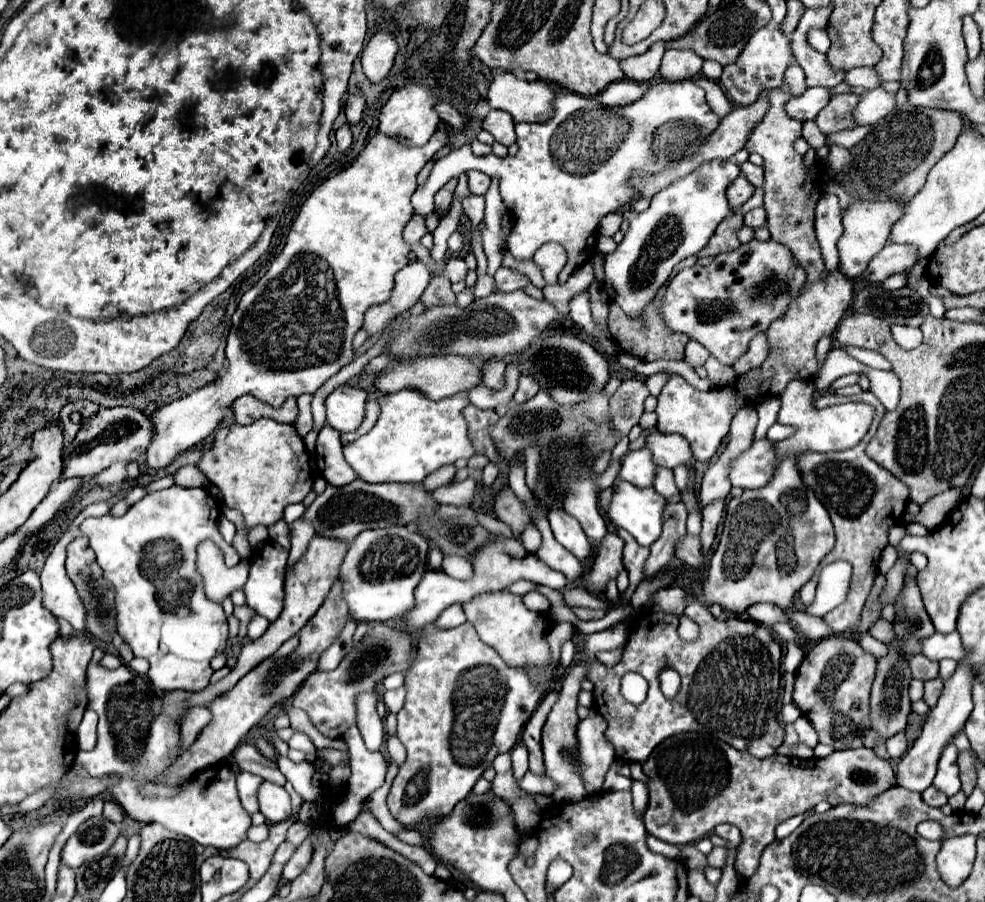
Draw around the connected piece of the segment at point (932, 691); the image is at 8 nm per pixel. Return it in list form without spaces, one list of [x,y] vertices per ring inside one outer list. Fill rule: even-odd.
[[[939,678],[925,682],[925,696],[923,696],[923,700],[925,700],[925,704],[927,704],[929,708],[933,708],[933,706],[937,704],[941,690],[943,690],[943,682],[941,682]]]

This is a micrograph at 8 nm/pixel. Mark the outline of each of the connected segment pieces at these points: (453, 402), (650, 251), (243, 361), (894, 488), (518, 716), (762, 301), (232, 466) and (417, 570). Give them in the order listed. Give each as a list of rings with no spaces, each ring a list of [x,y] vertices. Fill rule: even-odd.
[[[403,390],[379,396],[381,414],[375,426],[355,442],[343,446],[345,460],[367,482],[423,482],[439,466],[453,464],[457,458],[475,454],[467,436],[467,424],[461,410],[467,406],[467,392],[443,400],[429,400],[417,390]]]
[[[703,162],[691,174],[657,192],[645,212],[637,214],[631,210],[623,211],[622,218],[628,219],[629,230],[625,232],[625,238],[617,250],[605,256],[603,288],[609,300],[617,302],[627,316],[639,318],[653,302],[659,288],[667,282],[675,264],[697,254],[709,242],[719,222],[731,214],[725,190],[739,174],[741,170],[733,162]]]
[[[445,126],[437,128],[431,140],[419,148],[405,146],[399,140],[377,132],[349,168],[325,180],[311,192],[287,234],[283,252],[273,260],[269,272],[243,294],[233,314],[233,328],[225,348],[229,360],[227,372],[193,394],[159,408],[151,416],[155,424],[155,440],[147,448],[145,464],[149,468],[167,468],[179,454],[205,440],[221,424],[225,410],[229,410],[239,396],[251,394],[277,408],[289,396],[299,398],[301,394],[313,394],[353,360],[351,340],[363,326],[365,310],[389,300],[393,276],[411,262],[411,250],[401,234],[413,216],[411,196],[417,188],[415,178],[447,140]]]
[[[861,392],[859,396],[851,396],[851,398],[843,398],[839,396],[843,402],[865,402],[869,406],[875,408],[875,418],[873,418],[873,426],[869,428],[869,432],[865,434],[865,438],[843,452],[827,452],[827,454],[819,454],[819,452],[805,452],[799,454],[795,460],[797,462],[797,470],[803,478],[803,482],[815,492],[815,496],[821,500],[821,504],[827,508],[833,526],[835,526],[835,534],[837,534],[837,544],[835,548],[821,560],[817,572],[813,574],[813,578],[801,588],[799,598],[803,604],[811,604],[815,598],[815,586],[817,586],[817,576],[819,570],[835,560],[845,560],[853,566],[853,580],[851,580],[851,588],[849,588],[849,596],[847,600],[835,608],[833,612],[829,612],[825,616],[825,622],[837,632],[851,632],[855,626],[859,626],[861,620],[861,610],[863,604],[873,588],[875,576],[877,576],[877,564],[881,558],[883,548],[889,544],[887,540],[887,532],[893,524],[901,524],[901,516],[905,512],[905,506],[909,502],[909,488],[897,480],[891,472],[887,472],[883,466],[875,464],[867,454],[865,454],[865,446],[867,440],[871,440],[871,436],[875,434],[885,408],[883,404],[871,394],[871,392]]]
[[[433,622],[427,624],[417,640],[415,662],[405,676],[405,706],[397,714],[397,736],[407,748],[407,760],[399,768],[387,796],[387,806],[395,820],[403,826],[419,826],[449,814],[453,806],[473,790],[495,756],[509,752],[517,744],[525,722],[531,718],[549,684],[549,678],[551,674],[547,672],[543,688],[535,692],[527,674],[507,666],[491,646],[479,640],[477,630],[469,622],[449,630],[439,630]]]
[[[753,238],[731,252],[717,254],[709,266],[695,264],[681,270],[667,286],[667,294],[663,298],[663,318],[671,330],[683,332],[689,338],[701,342],[719,362],[733,366],[747,352],[751,338],[765,332],[773,320],[787,312],[789,304],[799,296],[805,280],[805,270],[787,246],[775,242],[773,238],[765,242]]]
[[[259,418],[249,426],[233,424],[223,440],[217,440],[211,450],[203,452],[197,466],[211,484],[221,490],[223,502],[243,514],[245,530],[239,530],[233,538],[233,548],[241,558],[249,558],[253,552],[247,542],[247,532],[253,526],[275,524],[283,518],[285,506],[303,502],[313,488],[309,454],[303,438],[297,434],[293,424],[281,424],[271,418]]]
[[[409,528],[363,530],[347,550],[339,578],[343,580],[345,600],[355,620],[385,622],[405,616],[415,606],[415,588],[427,570],[429,542],[423,534]]]

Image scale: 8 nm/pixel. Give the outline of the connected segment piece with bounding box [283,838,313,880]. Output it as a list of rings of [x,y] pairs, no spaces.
[[[305,838],[305,840],[297,846],[295,854],[291,856],[291,860],[285,864],[285,868],[283,868],[283,878],[285,878],[285,880],[295,880],[295,878],[305,870],[305,866],[309,864],[311,854],[313,854],[311,840]]]

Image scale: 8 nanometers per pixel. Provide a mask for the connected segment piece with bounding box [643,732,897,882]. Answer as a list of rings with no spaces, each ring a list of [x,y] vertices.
[[[683,732],[663,740],[643,762],[643,772],[651,778],[649,808],[643,816],[647,832],[663,842],[683,846],[711,834],[717,824],[735,824],[743,832],[743,844],[739,846],[735,862],[741,882],[755,874],[761,852],[775,840],[775,828],[783,820],[813,810],[823,800],[831,806],[867,806],[897,784],[891,762],[875,756],[875,752],[865,746],[835,750],[821,760],[779,754],[755,758],[701,732]]]

